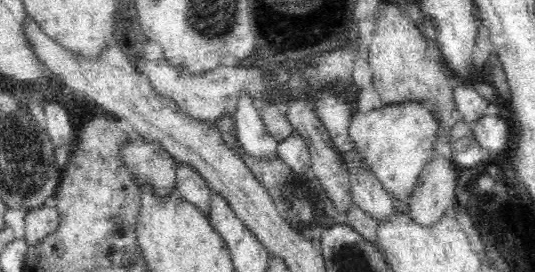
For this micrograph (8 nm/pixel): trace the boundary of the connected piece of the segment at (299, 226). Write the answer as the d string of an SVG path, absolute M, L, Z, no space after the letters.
M219 116L212 126L221 131L221 137L223 137L225 143L238 154L245 162L245 165L251 169L255 178L268 190L270 197L276 204L276 209L280 212L284 221L305 238L319 239L322 236L322 232L325 232L325 229L336 223L336 216L338 215L335 205L327 198L319 179L311 175L295 174L291 168L279 159L279 154L271 159L269 157L255 159L255 157L243 153L243 149L239 147L238 139L230 136L228 133L228 130L233 128L233 124L233 118Z

